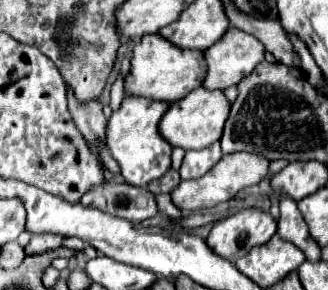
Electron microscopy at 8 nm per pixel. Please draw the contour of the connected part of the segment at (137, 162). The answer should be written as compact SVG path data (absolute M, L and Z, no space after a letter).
M126 96L120 110L108 118L106 146L108 146L110 154L118 160L124 180L132 186L146 186L148 182L164 176L172 164L170 162L172 146L168 146L168 142L164 142L164 138L158 130L162 114L168 110L168 106L170 106L170 102L164 102L164 100Z

